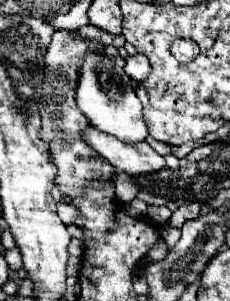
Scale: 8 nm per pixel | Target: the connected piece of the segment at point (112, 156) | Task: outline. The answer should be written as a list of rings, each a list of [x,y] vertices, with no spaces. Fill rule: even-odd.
[[[92,124],[86,126],[80,136],[82,140],[88,142],[92,150],[96,150],[114,168],[130,176],[166,168],[164,158],[146,140],[140,144],[122,144],[122,140],[116,140],[116,136],[108,136],[106,132],[100,132]]]

